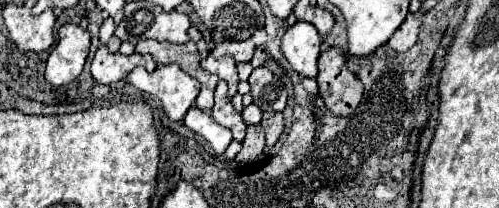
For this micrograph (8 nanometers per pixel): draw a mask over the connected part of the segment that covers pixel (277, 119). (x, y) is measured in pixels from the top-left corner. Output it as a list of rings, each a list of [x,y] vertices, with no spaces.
[[[263,112],[263,120],[261,126],[265,128],[265,136],[267,136],[267,146],[275,146],[275,142],[279,140],[281,132],[283,132],[283,114],[281,112]]]

